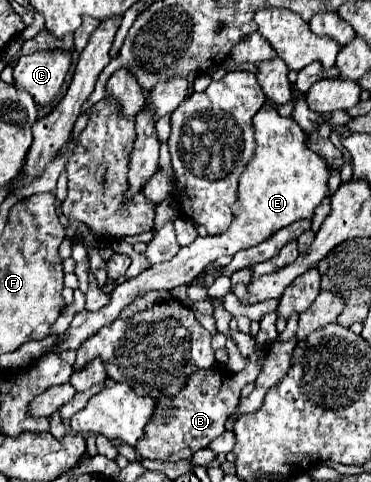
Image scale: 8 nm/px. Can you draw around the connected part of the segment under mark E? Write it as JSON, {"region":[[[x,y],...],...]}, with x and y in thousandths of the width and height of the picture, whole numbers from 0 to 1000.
{"region":[[[717,220],[695,228],[695,237],[685,241],[685,270],[690,315],[647,365],[642,419],[631,423],[636,452],[620,477],[582,490],[534,490],[512,510],[485,515],[485,523],[464,539],[437,544],[426,552],[404,552],[377,573],[318,589],[296,606],[296,627],[275,643],[210,647],[189,668],[183,685],[173,689],[167,705],[151,714],[151,734],[173,726],[210,726],[221,710],[253,697],[275,676],[307,668],[323,647],[361,627],[367,614],[410,602],[464,602],[474,593],[504,591],[593,531],[631,531],[642,519],[663,519],[722,498],[739,481],[765,469],[782,469],[798,456],[846,452],[852,427],[863,427],[868,415],[884,407],[889,353],[879,344],[879,332],[868,332],[868,324],[830,307],[830,282],[814,274],[814,266],[787,245],[755,241],[744,224]]]}

